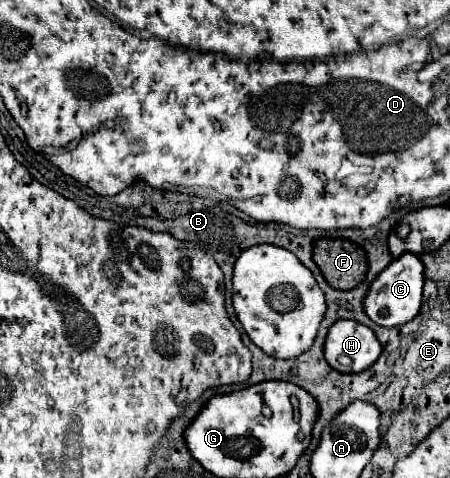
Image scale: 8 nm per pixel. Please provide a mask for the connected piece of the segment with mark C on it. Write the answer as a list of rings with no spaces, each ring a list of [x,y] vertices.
[[[405,252],[397,260],[393,260],[371,284],[365,300],[363,300],[363,310],[365,314],[379,326],[401,326],[413,320],[421,308],[421,292],[423,292],[423,264],[419,256],[413,256]]]

